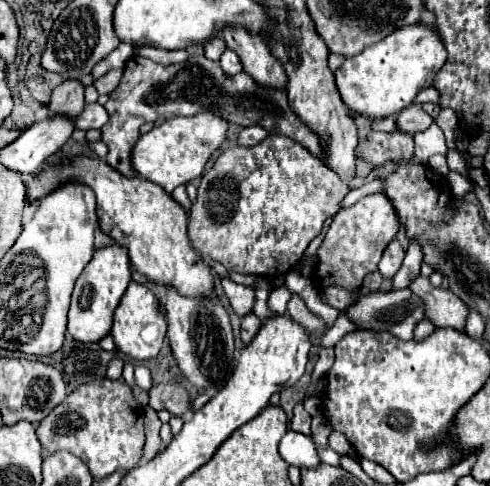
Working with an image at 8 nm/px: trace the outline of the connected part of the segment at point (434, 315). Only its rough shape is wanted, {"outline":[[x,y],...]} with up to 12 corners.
{"outline":[[416,277],[410,291],[426,319],[464,333],[468,307],[444,287]]}

